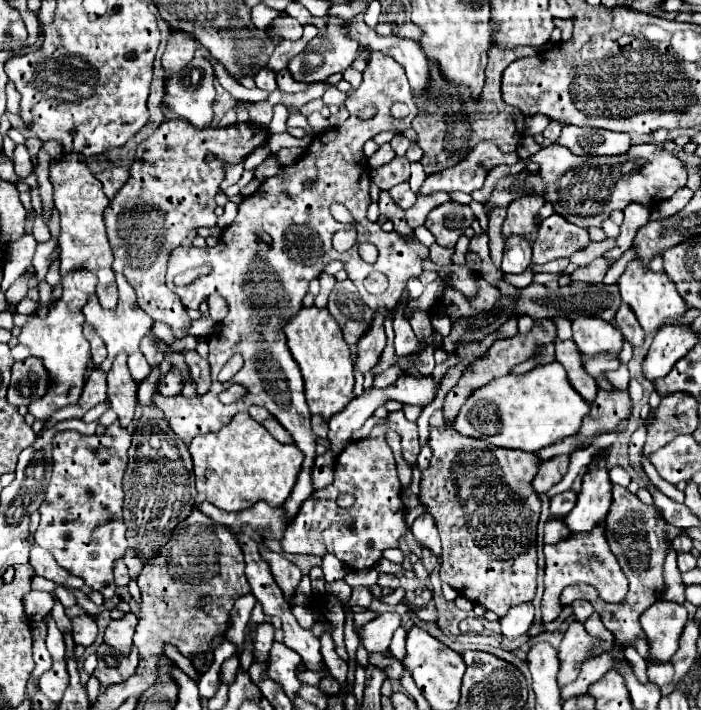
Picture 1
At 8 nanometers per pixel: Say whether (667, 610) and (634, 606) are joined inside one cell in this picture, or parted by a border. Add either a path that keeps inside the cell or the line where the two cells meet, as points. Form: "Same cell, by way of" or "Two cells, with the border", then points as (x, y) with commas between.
Two cells, with the border (647, 640), (646, 632), (639, 622), (640, 615), (643, 615), (648, 607), (651, 607), (662, 597)

